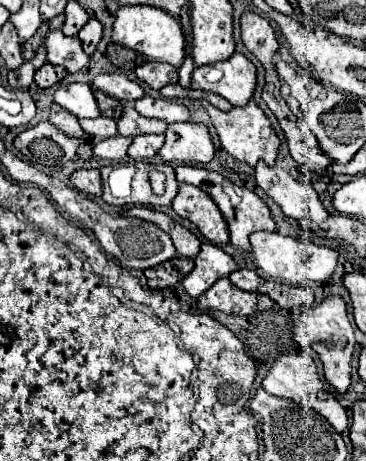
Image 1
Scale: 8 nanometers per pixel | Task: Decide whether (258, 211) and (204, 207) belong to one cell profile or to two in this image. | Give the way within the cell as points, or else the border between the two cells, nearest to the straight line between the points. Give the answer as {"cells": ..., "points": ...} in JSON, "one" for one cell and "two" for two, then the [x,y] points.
{"cells":"two","points":[[179,184],[194,185],[200,190],[205,191],[213,199],[227,222],[230,243]]}

